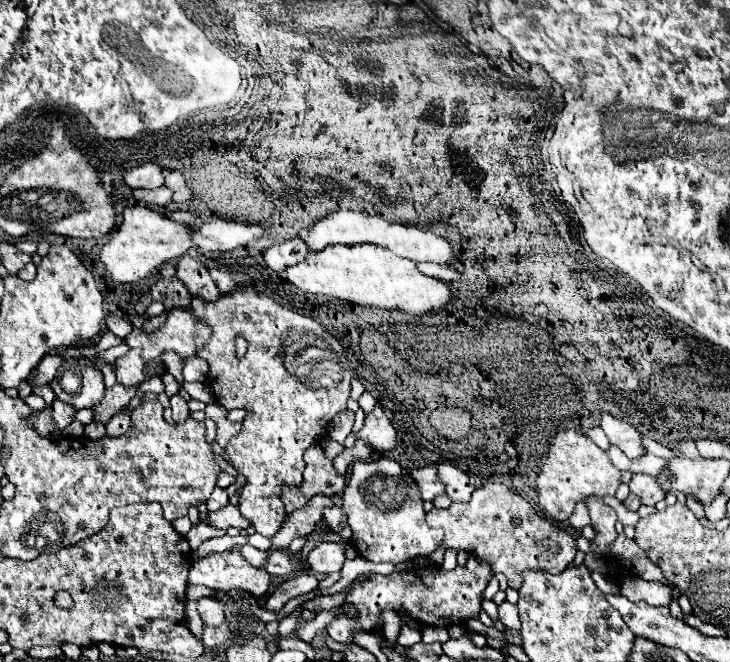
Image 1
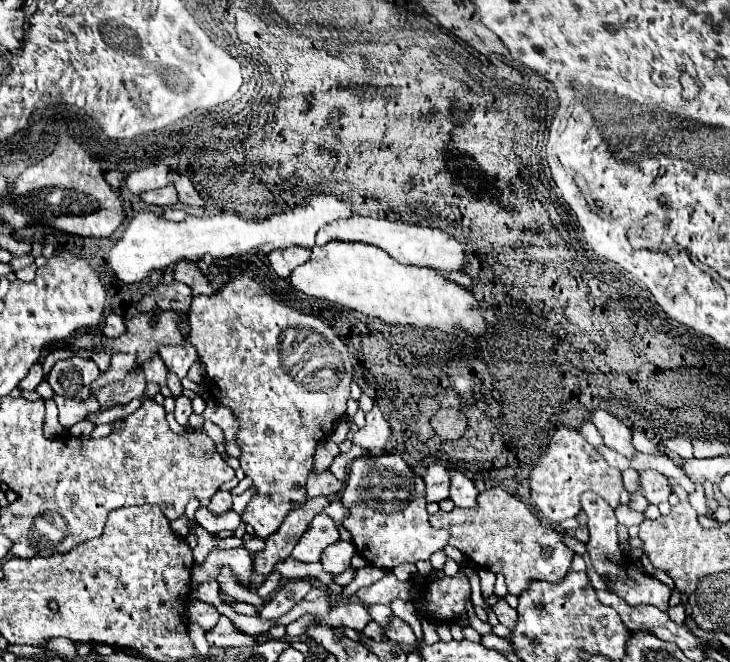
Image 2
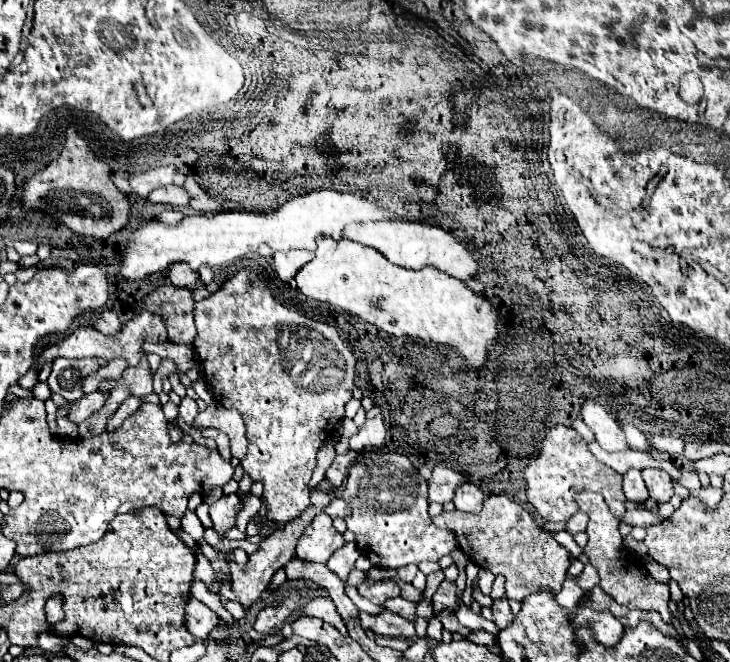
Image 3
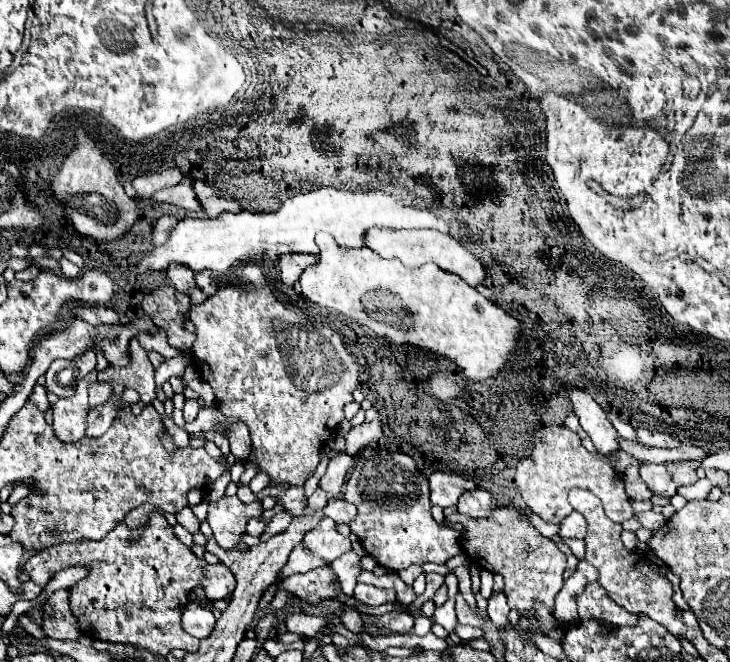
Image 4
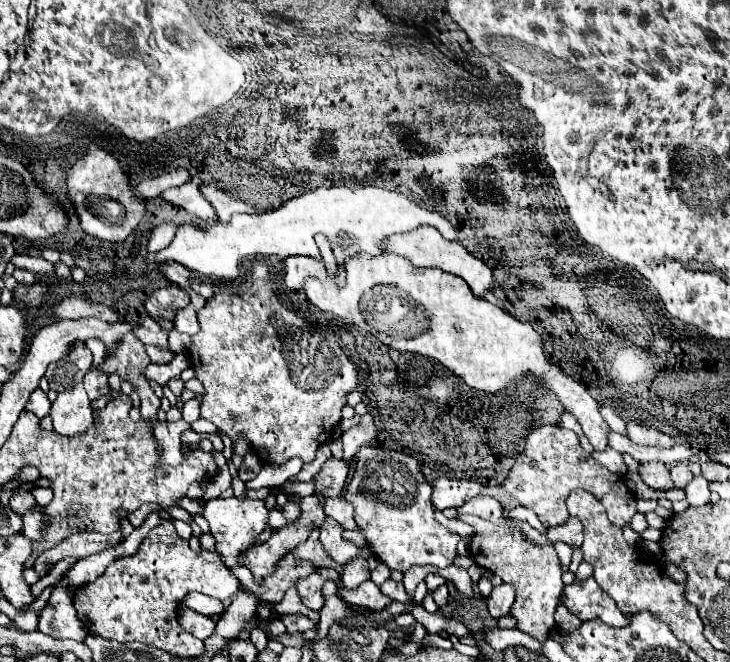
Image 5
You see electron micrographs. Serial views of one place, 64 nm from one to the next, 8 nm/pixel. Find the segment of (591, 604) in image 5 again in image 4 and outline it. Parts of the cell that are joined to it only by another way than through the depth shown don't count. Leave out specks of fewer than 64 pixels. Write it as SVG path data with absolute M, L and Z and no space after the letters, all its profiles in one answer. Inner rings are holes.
M590 582L582 594L576 596L578 604L578 616L582 620L604 620L614 626L632 626L636 624L638 616L624 612L606 592L598 582Z

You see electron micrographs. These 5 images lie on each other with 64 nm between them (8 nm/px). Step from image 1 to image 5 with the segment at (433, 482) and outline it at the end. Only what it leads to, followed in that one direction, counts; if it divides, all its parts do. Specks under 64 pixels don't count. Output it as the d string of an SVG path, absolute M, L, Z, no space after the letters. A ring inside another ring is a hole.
M440 478L434 482L434 492L432 492L432 502L438 510L444 508L458 508L462 506L468 498L476 496L482 492L482 486L470 480L448 480Z

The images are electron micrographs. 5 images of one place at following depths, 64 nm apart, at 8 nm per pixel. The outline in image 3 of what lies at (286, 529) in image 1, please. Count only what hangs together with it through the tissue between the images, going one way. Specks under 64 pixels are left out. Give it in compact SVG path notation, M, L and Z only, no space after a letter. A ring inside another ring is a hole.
M312 490L308 510L306 510L302 516L298 516L296 520L290 520L290 522L284 526L284 530L276 530L274 534L270 534L270 536L258 546L258 550L248 556L246 566L238 566L236 562L232 562L232 560L226 558L228 570L230 570L230 574L232 574L232 592L236 594L236 600L242 604L242 608L244 608L246 612L252 608L254 602L258 602L258 598L262 596L262 592L268 588L272 576L276 574L276 570L280 570L282 566L286 566L286 564L294 558L296 542L298 542L298 538L302 536L304 528L314 520L316 514L322 512L322 508L324 508L328 502L330 502L330 496L328 496L328 494L318 492L318 490Z

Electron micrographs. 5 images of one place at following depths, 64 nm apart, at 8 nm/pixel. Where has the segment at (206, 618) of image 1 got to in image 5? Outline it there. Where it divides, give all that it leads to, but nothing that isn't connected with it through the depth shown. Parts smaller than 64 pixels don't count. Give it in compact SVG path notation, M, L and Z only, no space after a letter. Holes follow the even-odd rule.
M186 608L186 610L182 610L182 612L178 614L178 624L180 624L186 632L190 632L192 636L196 636L198 640L206 640L206 638L212 636L212 632L214 632L214 622L212 622L208 616L198 614L198 612L190 610L190 608Z

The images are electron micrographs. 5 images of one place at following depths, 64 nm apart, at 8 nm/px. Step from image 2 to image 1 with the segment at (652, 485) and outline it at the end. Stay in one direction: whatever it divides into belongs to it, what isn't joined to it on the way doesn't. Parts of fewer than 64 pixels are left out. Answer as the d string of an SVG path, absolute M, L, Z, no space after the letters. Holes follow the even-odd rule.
M634 474L630 482L630 492L640 496L642 504L648 504L648 506L654 506L666 498L666 490L660 488L658 478L650 474Z

